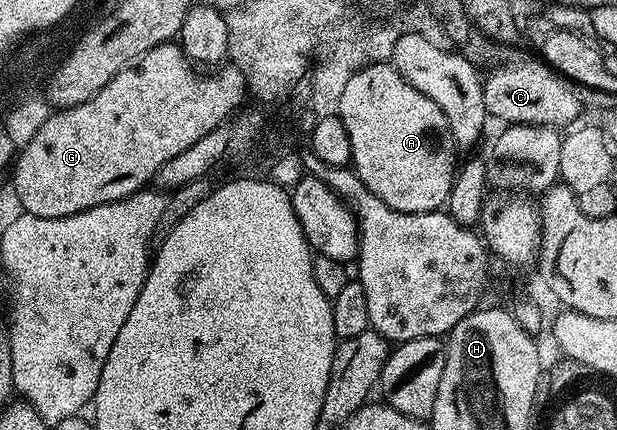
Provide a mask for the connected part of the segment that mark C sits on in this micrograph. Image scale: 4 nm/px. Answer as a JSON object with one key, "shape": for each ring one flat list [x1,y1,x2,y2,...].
{"shape":[[525,58,522,62,509,62,506,66,495,67,490,74,486,73,483,78,485,109,494,119,505,124,566,128,583,109,582,99,578,95,576,98,568,90,569,86,560,74,550,69,544,61,536,61]]}

